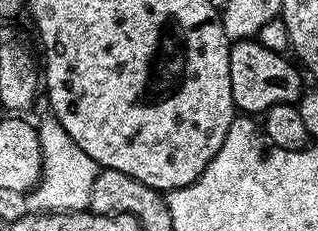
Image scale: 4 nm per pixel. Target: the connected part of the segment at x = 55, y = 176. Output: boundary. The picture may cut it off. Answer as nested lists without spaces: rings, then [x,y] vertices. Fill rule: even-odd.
[[[51,116],[45,117],[44,123],[39,123],[39,135],[41,142],[41,176],[40,181],[35,187],[23,195],[22,200],[28,206],[29,211],[37,214],[66,214],[74,210],[86,210],[90,207],[90,188],[94,188],[94,180],[98,173],[98,167],[74,140],[70,140],[70,132],[62,128],[62,124],[56,118]]]

